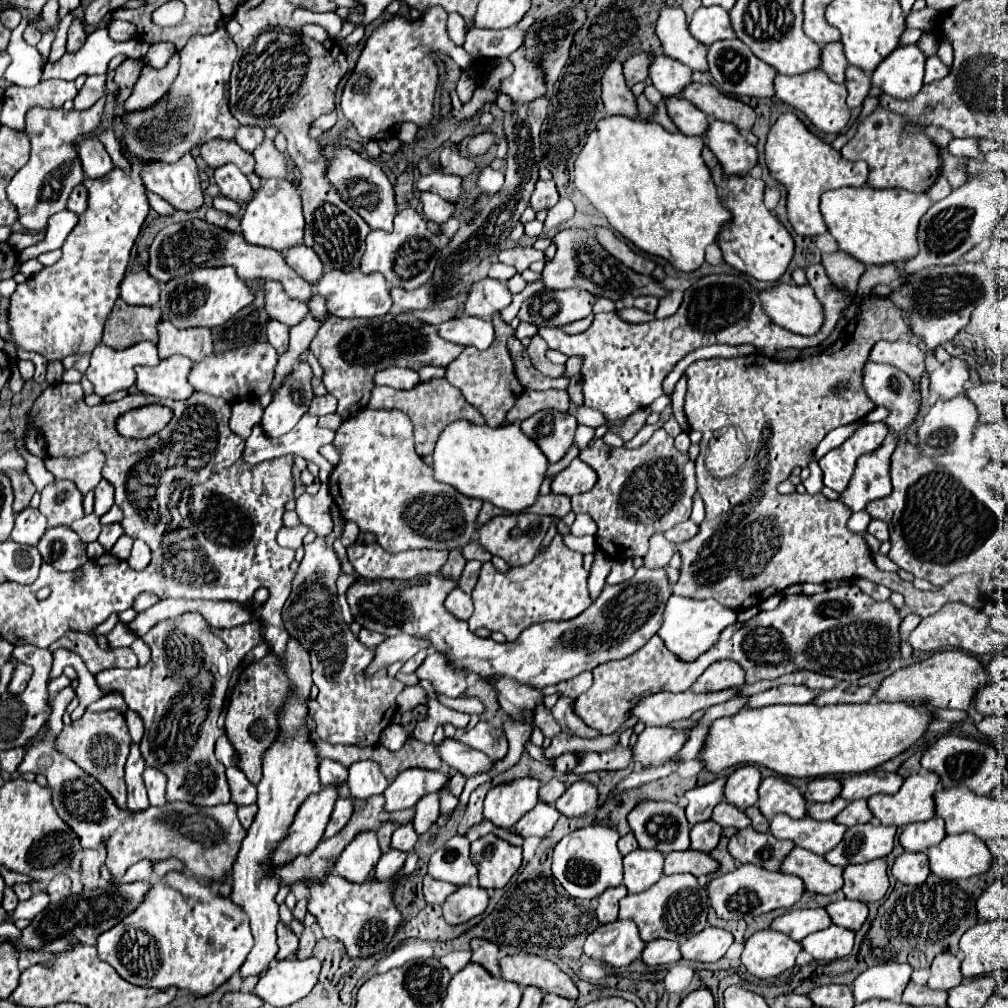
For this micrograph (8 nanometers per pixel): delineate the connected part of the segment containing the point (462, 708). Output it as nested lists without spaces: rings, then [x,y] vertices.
[[[437,693],[438,700],[445,706],[467,714],[481,715],[485,706],[477,698],[449,698]]]

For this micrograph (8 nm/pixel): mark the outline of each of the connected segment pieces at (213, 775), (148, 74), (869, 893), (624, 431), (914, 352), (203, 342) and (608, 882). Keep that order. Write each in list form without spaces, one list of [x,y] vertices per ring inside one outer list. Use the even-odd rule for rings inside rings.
[[[184,614],[156,624],[144,636],[144,642],[152,650],[152,660],[142,668],[111,668],[96,674],[100,690],[122,692],[128,708],[142,716],[146,734],[140,744],[140,750],[146,760],[146,766],[158,768],[168,776],[166,796],[170,802],[190,802],[196,806],[226,804],[230,800],[230,792],[224,774],[224,764],[218,762],[214,756],[214,744],[222,736],[222,730],[218,728],[218,716],[224,708],[224,696],[232,672],[242,662],[242,658],[260,642],[260,624],[250,622],[232,630],[222,630],[222,634],[214,634],[214,630],[208,626],[208,622],[204,622],[202,616]],[[188,740],[192,742],[192,748],[186,746]]]
[[[174,54],[168,64],[160,70],[156,68],[146,68],[142,70],[140,78],[136,80],[130,98],[124,102],[124,108],[128,112],[134,110],[142,110],[152,106],[156,100],[160,100],[172,86],[176,74],[178,74],[178,66],[180,66],[180,58],[178,54]]]
[[[872,860],[864,864],[850,864],[842,872],[844,886],[842,892],[848,900],[858,902],[876,902],[882,900],[888,890],[886,860]]]
[[[650,407],[637,410],[624,422],[624,424],[622,424],[622,426],[614,426],[612,430],[618,432],[618,434],[622,434],[624,440],[630,440],[630,438],[646,424],[646,419],[651,413]]]
[[[902,340],[878,342],[870,352],[870,362],[898,366],[902,372],[910,374],[915,382],[919,382],[926,370],[926,354],[918,346]]]
[[[162,320],[158,324],[158,330],[160,330],[158,354],[162,360],[174,354],[180,354],[190,358],[192,362],[200,362],[202,358],[214,352],[214,338],[212,338],[212,332],[206,328],[180,330],[172,326],[168,320]]]
[[[586,826],[566,834],[554,848],[552,874],[572,898],[592,900],[606,888],[622,884],[622,854],[618,852],[618,832],[606,826]]]

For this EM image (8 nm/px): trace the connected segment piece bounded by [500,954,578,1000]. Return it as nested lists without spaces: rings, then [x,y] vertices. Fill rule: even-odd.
[[[516,954],[500,960],[502,978],[516,982],[518,986],[536,986],[544,994],[558,994],[570,1000],[578,998],[578,988],[554,962],[540,956]]]

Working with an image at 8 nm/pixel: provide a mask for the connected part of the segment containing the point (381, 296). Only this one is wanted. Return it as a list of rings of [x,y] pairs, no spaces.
[[[330,270],[326,272],[320,282],[316,284],[316,292],[326,300],[328,314],[338,318],[374,318],[388,314],[392,306],[390,296],[390,284],[382,274],[362,274],[360,270],[342,272],[342,270]]]

